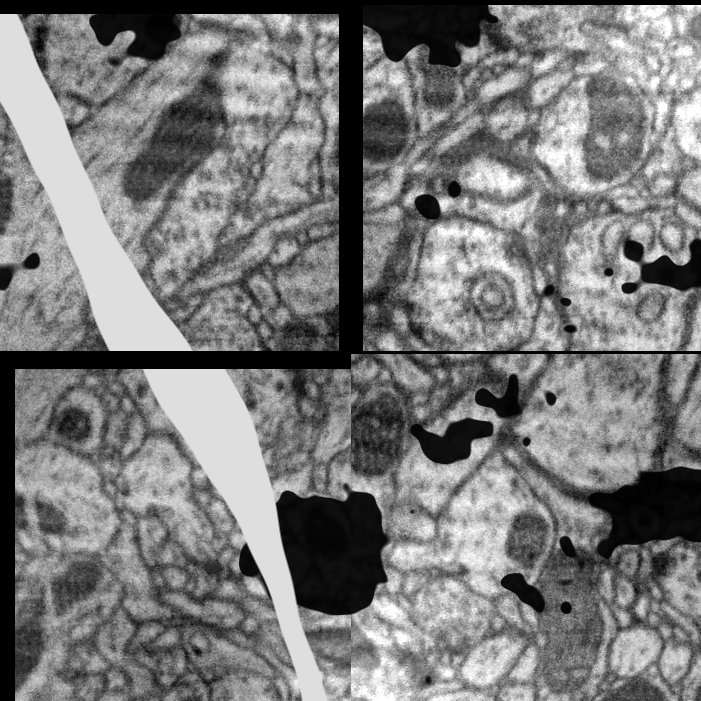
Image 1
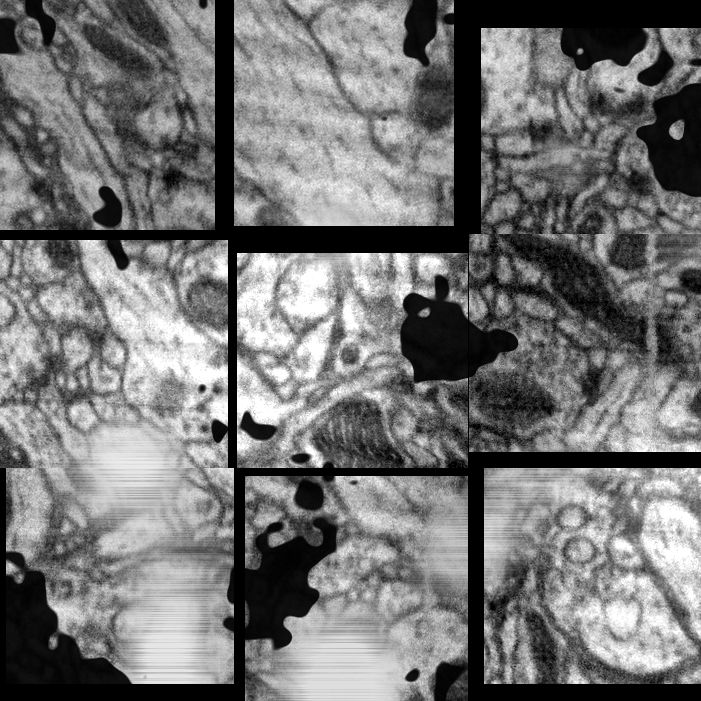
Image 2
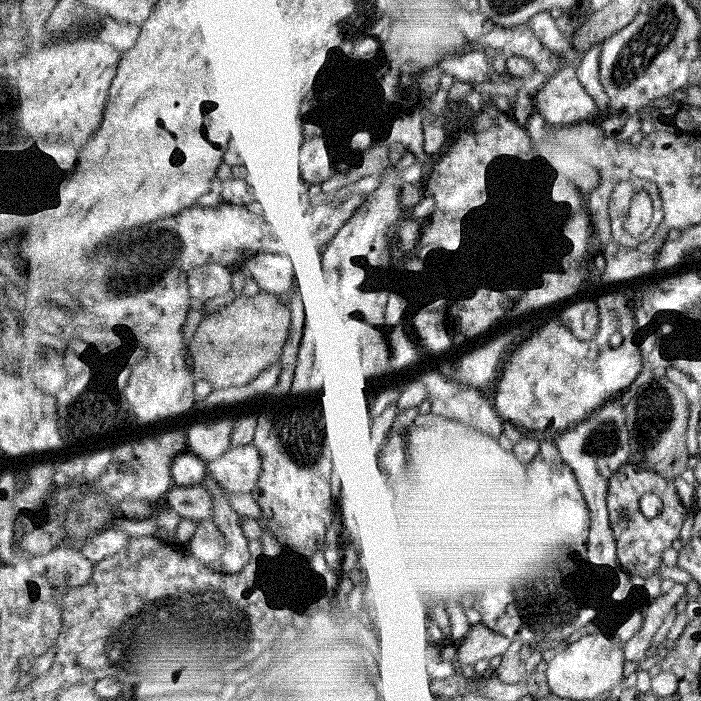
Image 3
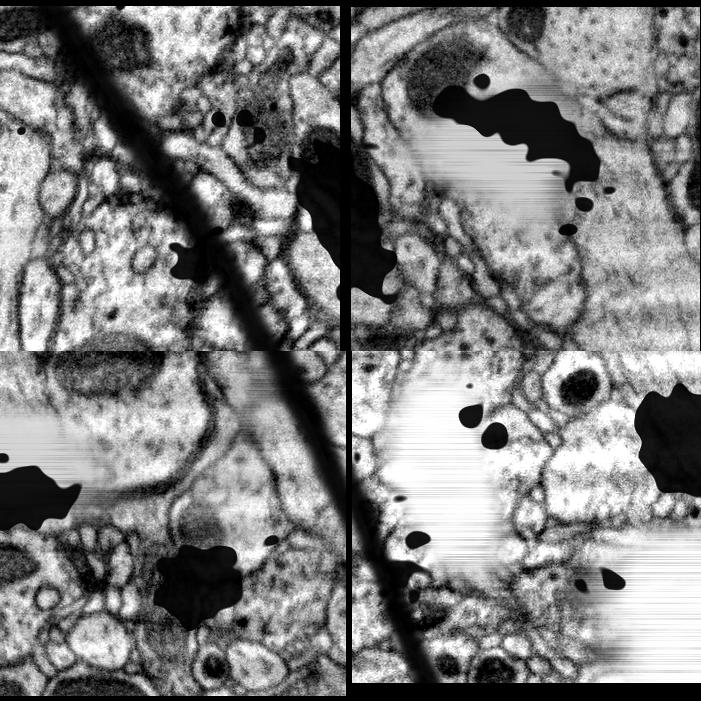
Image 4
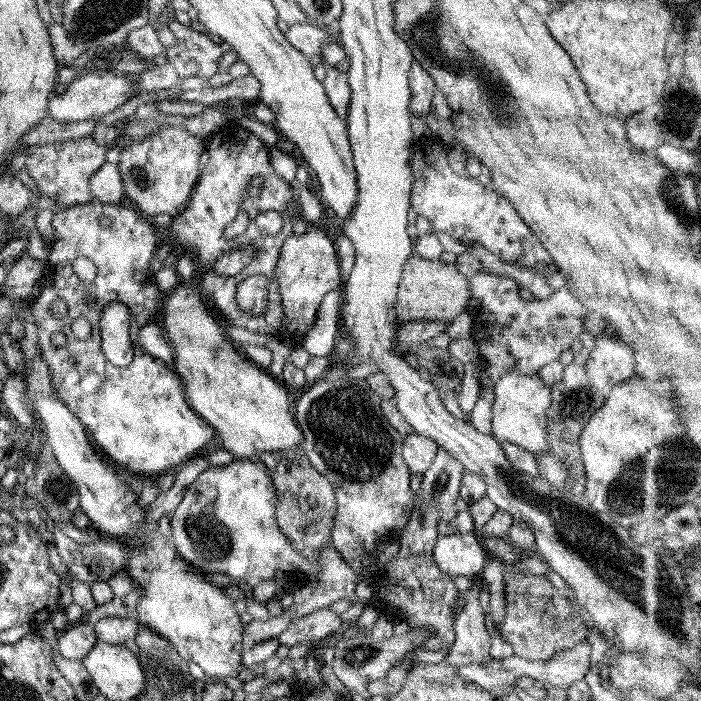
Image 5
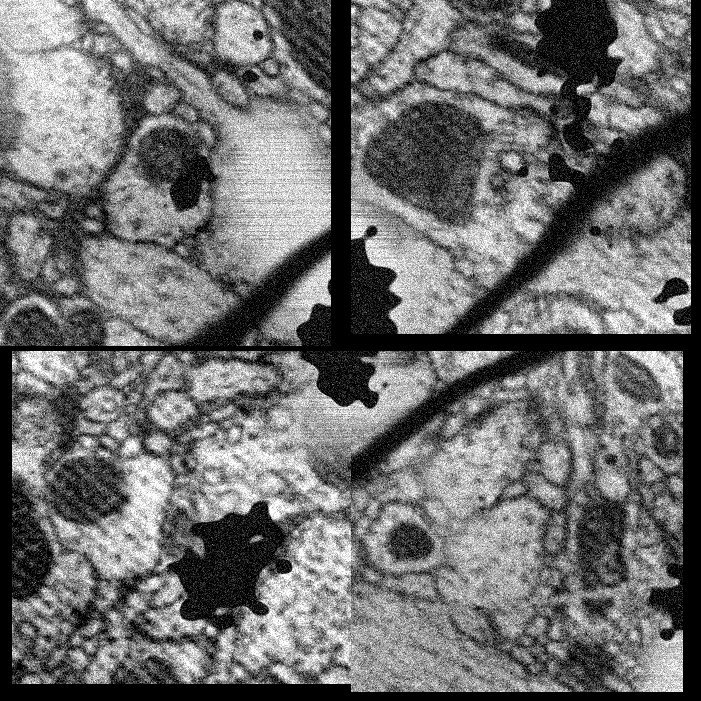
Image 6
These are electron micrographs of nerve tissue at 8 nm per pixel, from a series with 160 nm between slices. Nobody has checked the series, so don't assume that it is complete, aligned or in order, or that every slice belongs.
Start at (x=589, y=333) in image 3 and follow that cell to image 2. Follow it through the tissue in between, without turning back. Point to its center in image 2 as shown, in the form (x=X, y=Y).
(x=624, y=552)

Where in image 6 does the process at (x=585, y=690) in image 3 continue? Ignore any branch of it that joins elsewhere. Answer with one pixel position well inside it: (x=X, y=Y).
(x=243, y=37)

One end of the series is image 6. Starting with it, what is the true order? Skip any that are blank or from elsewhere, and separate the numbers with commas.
6, 4, 1, 5, 2, 3

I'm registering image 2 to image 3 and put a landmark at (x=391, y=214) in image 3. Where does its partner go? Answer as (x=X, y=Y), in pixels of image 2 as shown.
(x=87, y=200)

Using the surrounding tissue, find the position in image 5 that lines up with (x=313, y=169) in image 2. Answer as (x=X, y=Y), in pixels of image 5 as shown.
(x=561, y=178)

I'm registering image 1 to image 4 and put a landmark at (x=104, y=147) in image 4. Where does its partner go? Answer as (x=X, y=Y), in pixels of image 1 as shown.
(x=661, y=155)

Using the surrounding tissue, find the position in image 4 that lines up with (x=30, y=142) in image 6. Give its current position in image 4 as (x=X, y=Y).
(x=158, y=407)

